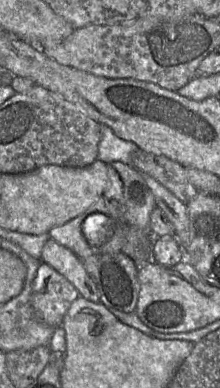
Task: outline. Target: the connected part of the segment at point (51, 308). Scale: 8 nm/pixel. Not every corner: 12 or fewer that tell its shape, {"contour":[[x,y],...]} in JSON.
{"contour":[[45,262],[32,284],[37,318],[62,326],[72,302],[74,285]]}

